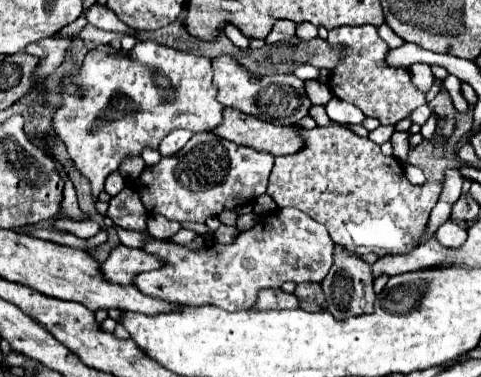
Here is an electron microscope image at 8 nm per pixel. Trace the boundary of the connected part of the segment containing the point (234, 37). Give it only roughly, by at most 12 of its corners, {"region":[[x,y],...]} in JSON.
{"region":[[232,24],[223,31],[241,49],[249,48],[249,40]]}

